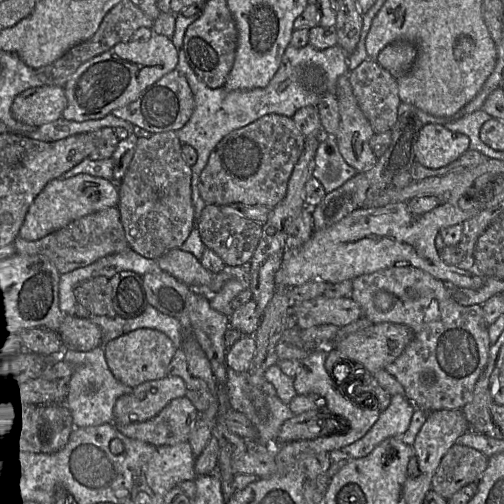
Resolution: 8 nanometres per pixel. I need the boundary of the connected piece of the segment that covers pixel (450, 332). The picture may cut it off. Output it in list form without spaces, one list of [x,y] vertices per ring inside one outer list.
[[[394,266],[352,280],[351,299],[357,302],[363,316],[372,324],[392,322],[403,324],[414,331],[414,338],[402,354],[385,370],[403,386],[406,398],[417,409],[426,412],[462,409],[472,398],[475,384],[485,368],[490,352],[488,326],[481,305],[462,306],[450,294],[446,283],[413,266]]]

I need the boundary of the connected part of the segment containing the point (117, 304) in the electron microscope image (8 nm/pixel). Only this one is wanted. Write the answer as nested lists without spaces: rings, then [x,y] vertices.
[[[122,271],[110,279],[113,306],[117,316],[134,318],[148,305],[142,277],[132,271]]]

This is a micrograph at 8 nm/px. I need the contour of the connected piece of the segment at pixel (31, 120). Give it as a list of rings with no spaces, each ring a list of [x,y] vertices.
[[[43,85],[18,94],[12,102],[11,114],[19,122],[40,127],[62,118],[66,106],[63,87]]]

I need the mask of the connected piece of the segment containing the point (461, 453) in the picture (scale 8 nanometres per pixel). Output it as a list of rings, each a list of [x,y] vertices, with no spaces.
[[[454,444],[441,459],[441,462],[432,478],[431,489],[445,499],[449,499],[454,493],[472,482],[478,482],[488,465],[488,457],[480,451]]]

